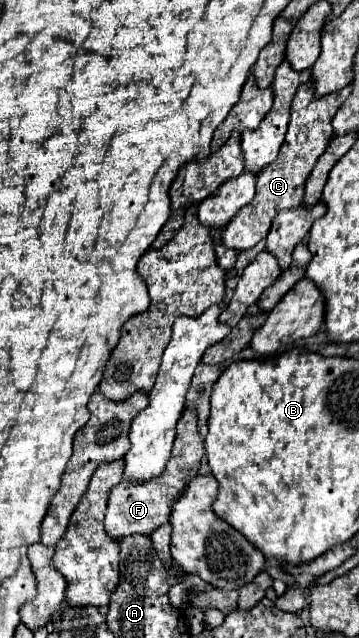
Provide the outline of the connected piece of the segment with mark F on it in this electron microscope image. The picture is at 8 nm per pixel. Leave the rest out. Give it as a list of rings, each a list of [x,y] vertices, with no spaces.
[[[186,408],[182,413],[182,418],[180,418],[178,436],[176,436],[176,442],[172,448],[172,456],[170,456],[168,464],[164,466],[162,474],[150,482],[122,480],[120,484],[116,484],[112,488],[110,498],[108,498],[106,520],[104,520],[108,534],[116,540],[130,536],[130,534],[136,534],[136,532],[150,536],[152,530],[156,530],[158,526],[168,522],[170,512],[172,512],[172,504],[180,498],[180,494],[188,486],[190,474],[198,474],[202,456],[204,456],[204,444],[202,444],[200,432],[198,432],[198,414],[196,414],[196,408]]]

